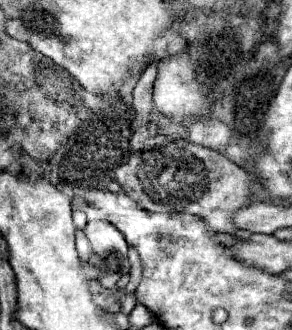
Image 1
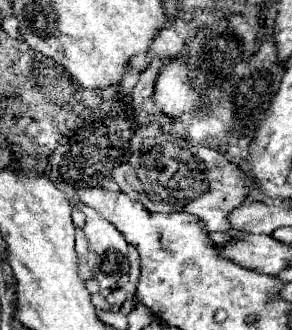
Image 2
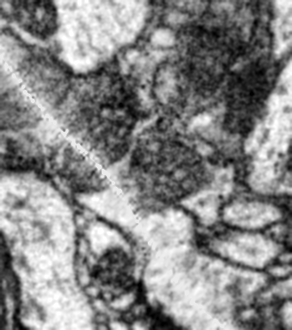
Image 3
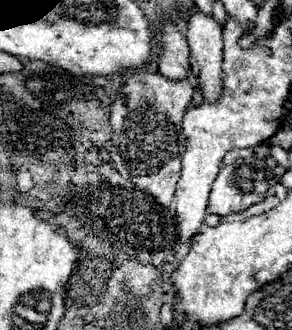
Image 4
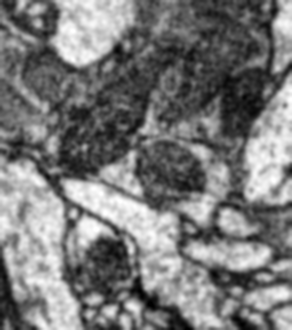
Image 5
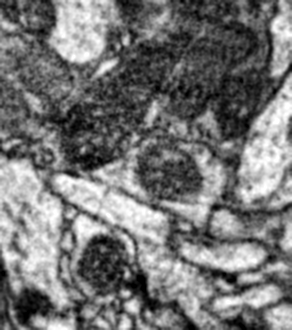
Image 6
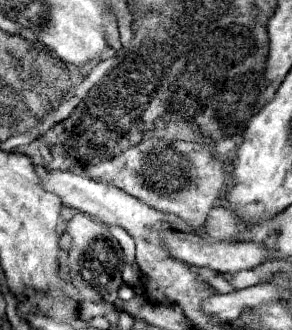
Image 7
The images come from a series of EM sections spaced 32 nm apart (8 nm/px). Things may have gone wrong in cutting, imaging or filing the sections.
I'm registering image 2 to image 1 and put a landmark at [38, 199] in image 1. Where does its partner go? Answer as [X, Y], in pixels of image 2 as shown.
[38, 199]

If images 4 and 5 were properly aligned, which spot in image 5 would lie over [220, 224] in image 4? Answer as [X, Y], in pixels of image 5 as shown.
[69, 220]

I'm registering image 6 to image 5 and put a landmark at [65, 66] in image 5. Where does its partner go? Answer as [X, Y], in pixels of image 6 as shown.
[65, 66]

